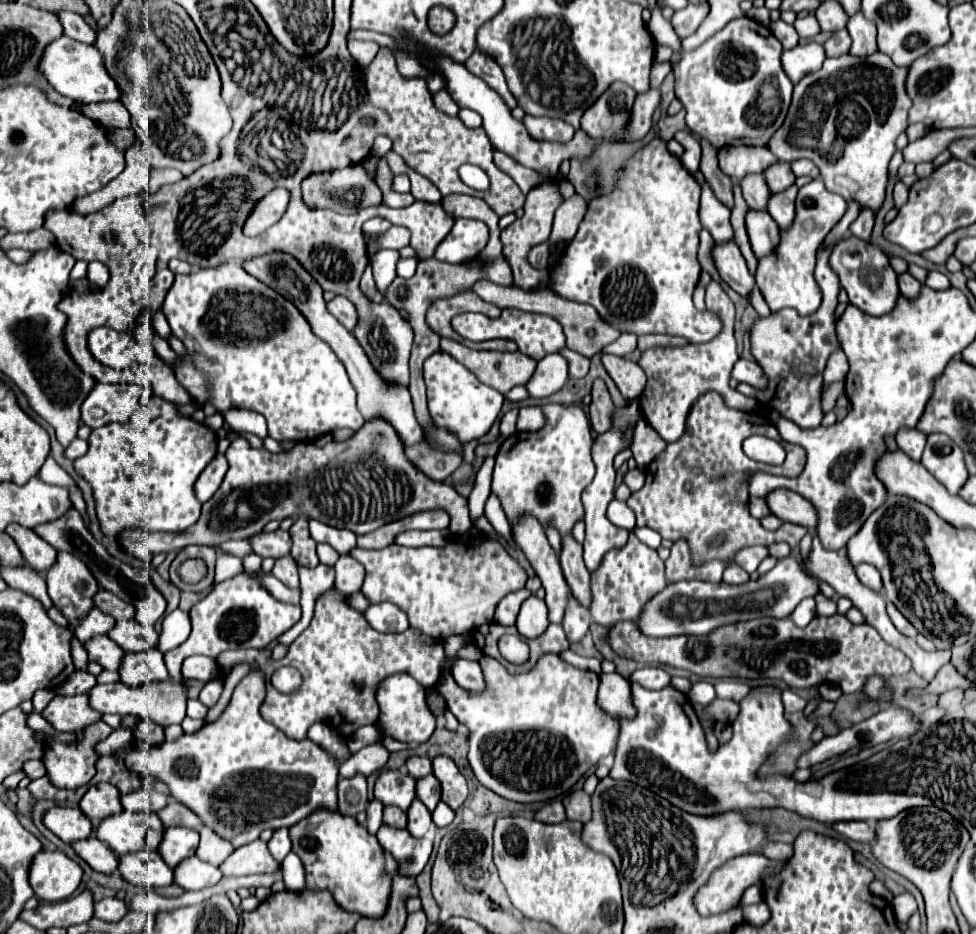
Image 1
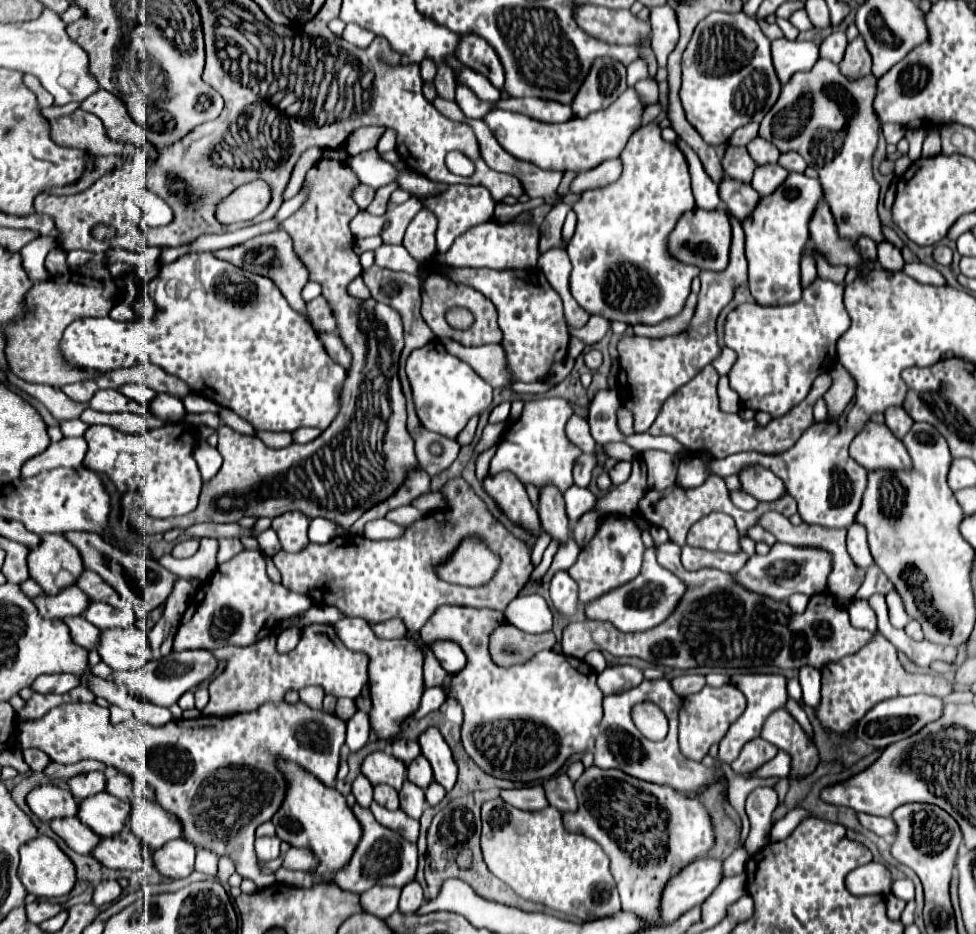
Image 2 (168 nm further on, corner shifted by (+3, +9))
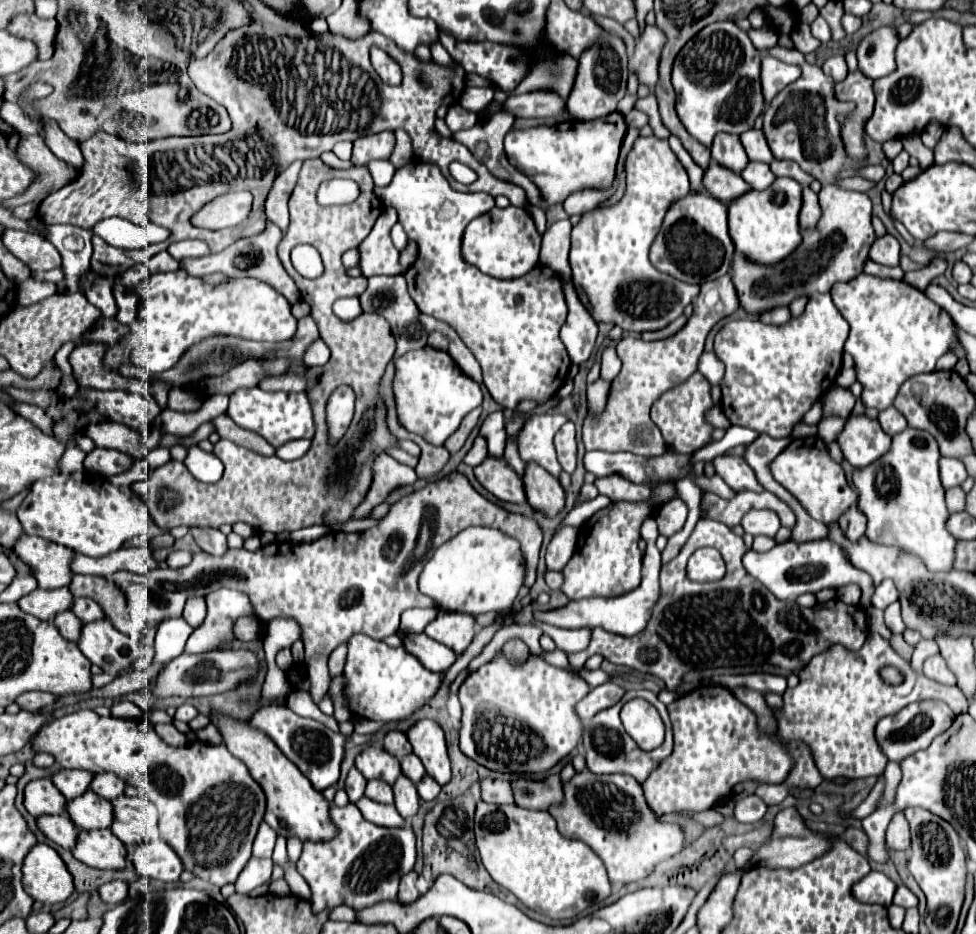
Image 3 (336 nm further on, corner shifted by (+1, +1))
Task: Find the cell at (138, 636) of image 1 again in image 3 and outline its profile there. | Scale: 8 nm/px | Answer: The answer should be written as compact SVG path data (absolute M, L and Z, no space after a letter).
M74 598L74 602L72 602L70 610L72 610L72 612L74 612L74 614L84 622L84 624L104 618L104 616L102 616L100 606L98 606L98 604L94 604L94 602L92 602L92 598Z

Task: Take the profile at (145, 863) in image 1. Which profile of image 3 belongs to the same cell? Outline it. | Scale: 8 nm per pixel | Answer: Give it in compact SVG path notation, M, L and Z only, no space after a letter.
M80 830L72 854L76 860L92 868L102 870L130 868L128 848L110 830Z

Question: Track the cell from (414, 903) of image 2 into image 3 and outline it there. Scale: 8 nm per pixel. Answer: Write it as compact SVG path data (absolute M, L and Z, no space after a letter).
M414 870L410 874L404 874L400 878L400 894L398 894L398 900L402 904L410 904L410 902L414 902L420 896L420 892L416 890L416 878L418 878L418 874Z

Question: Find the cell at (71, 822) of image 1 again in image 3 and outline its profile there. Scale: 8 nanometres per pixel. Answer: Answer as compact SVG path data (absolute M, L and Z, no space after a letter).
M32 780L24 790L24 806L32 816L44 816L44 814L64 814L66 816L66 798L60 794L60 790L48 780Z

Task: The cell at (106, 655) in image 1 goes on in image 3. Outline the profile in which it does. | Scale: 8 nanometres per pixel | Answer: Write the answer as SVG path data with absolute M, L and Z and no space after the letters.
M66 610L66 612L62 612L62 614L56 614L56 616L50 620L50 624L56 626L58 632L60 632L66 640L76 642L78 636L80 636L80 626L82 626L82 622L78 622L78 618L76 618L70 610Z

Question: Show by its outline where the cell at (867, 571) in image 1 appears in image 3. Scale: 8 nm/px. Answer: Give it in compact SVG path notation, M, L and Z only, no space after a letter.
M856 504L850 506L850 510L846 510L846 514L842 514L838 524L846 532L846 538L852 542L856 542L866 532L866 516L858 510Z

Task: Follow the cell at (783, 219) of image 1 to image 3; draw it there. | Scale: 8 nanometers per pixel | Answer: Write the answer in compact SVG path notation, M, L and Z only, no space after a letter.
M748 162L746 170L742 170L740 174L752 188L756 190L764 190L766 186L770 186L774 182L774 174L770 172L770 166L764 162Z

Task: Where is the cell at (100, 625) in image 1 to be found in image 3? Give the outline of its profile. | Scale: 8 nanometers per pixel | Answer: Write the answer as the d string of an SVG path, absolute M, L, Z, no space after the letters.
M68 586L62 588L54 588L54 590L42 590L36 588L34 592L22 596L16 602L26 614L32 614L40 620L50 620L54 614L64 612L72 606L72 594L68 590Z

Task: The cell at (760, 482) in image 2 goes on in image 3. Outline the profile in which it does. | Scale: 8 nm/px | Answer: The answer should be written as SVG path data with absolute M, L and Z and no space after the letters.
M720 454L712 460L712 466L716 474L736 492L762 492L764 488L758 484L752 468L746 464L744 458L738 458L734 454Z

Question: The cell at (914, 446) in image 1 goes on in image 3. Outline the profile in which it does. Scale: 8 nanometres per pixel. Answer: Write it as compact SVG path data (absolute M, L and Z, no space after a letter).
M890 406L888 410L882 410L878 414L878 422L880 422L882 430L886 434L890 434L890 436L894 436L894 434L898 434L898 432L902 432L906 428L906 418L894 406Z

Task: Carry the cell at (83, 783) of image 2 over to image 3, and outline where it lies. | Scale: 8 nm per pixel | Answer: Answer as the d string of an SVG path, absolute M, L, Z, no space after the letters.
M58 770L50 780L66 800L74 800L90 788L90 778L92 774L86 770Z

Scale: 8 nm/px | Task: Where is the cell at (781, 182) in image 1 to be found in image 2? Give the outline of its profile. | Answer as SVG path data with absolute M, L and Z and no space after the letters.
M754 138L750 144L748 144L748 152L752 156L752 160L758 164L758 166L764 166L764 164L776 164L778 158L780 158L780 150L762 140L762 138Z

